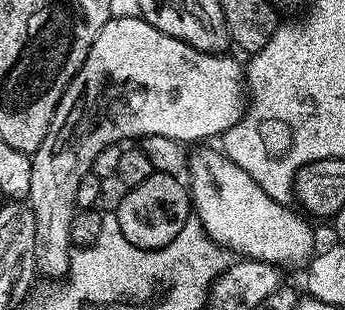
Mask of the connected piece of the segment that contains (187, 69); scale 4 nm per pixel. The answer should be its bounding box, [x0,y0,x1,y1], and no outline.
[28,16,244,279]

